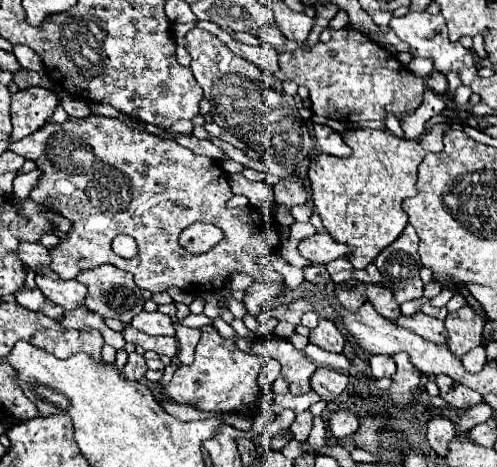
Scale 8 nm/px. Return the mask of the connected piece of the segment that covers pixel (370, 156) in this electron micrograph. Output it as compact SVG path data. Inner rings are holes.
M439 123L420 138L410 140L397 138L385 130L347 130L343 140L353 150L349 158L327 154L313 158L309 166L313 204L327 232L349 248L347 258L355 268L367 268L375 262L377 254L405 230L407 214L401 202L417 194L417 166L426 154L443 150L444 131L450 126L450 123Z

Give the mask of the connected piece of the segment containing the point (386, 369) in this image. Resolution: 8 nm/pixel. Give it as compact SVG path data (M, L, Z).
M373 354L371 356L371 370L375 378L383 378L383 376L393 376L395 374L395 360L391 356L385 354Z

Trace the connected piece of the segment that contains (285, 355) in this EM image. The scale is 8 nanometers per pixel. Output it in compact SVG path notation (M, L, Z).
M257 338L253 342L253 354L259 354L265 360L279 360L281 372L285 374L289 382L291 394L305 394L311 390L311 376L317 370L317 366L301 352L297 350L289 340L285 338Z

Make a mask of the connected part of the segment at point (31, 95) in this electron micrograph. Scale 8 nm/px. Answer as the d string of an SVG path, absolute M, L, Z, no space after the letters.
M27 88L19 90L11 96L11 122L13 132L9 136L11 142L33 134L39 130L59 106L59 96L51 88Z

